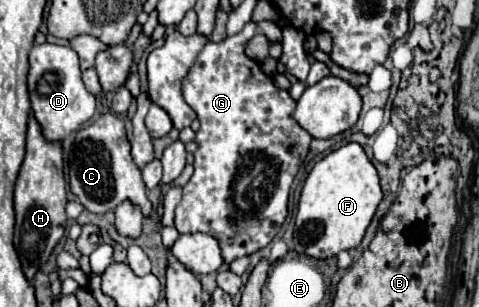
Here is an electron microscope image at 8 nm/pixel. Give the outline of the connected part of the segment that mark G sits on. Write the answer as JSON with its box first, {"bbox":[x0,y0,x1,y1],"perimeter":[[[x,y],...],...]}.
{"bbox":[175,22,311,264],"perimeter":[[[249,22],[239,34],[229,36],[221,44],[207,42],[183,80],[185,102],[197,112],[201,128],[197,132],[199,148],[195,152],[195,172],[183,186],[183,198],[175,208],[175,228],[179,232],[203,232],[213,236],[221,246],[225,264],[265,248],[277,236],[287,218],[291,184],[311,144],[309,132],[293,118],[297,102],[287,90],[279,90],[255,60],[245,56],[245,44],[255,32],[257,24]]]}

